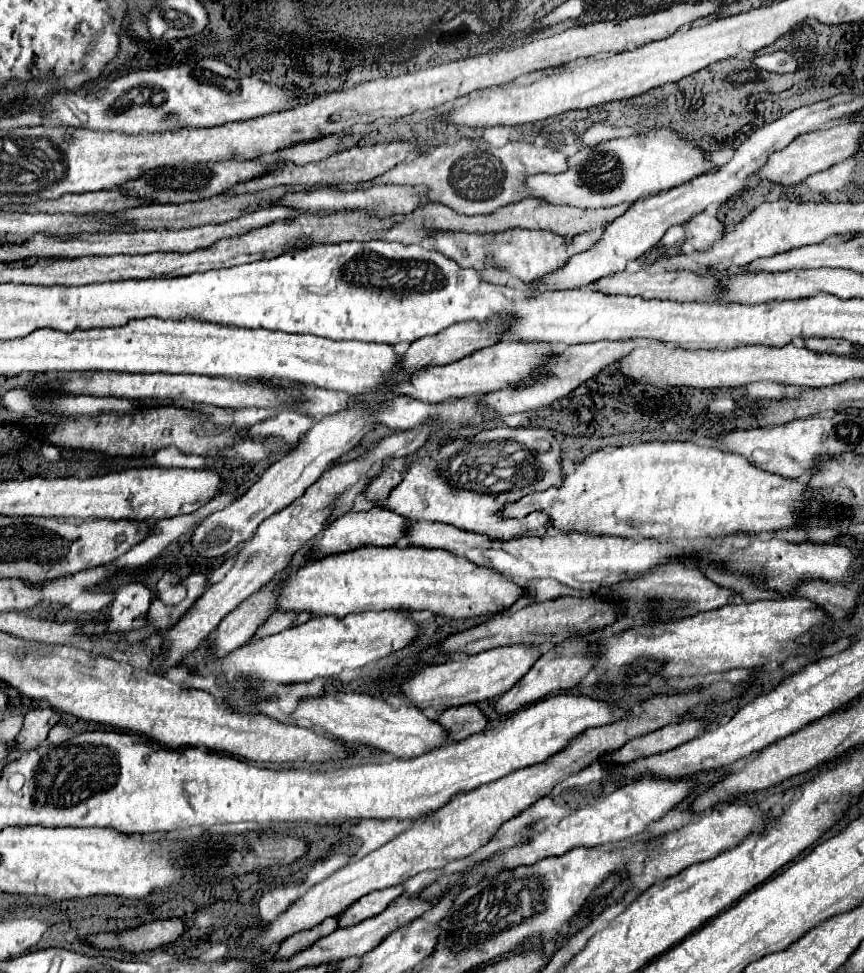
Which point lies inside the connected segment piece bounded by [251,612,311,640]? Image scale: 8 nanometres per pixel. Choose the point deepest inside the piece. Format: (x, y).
(277, 622)

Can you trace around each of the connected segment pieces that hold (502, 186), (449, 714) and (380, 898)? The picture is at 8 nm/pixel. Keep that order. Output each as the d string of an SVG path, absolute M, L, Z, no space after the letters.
M459 140L453 146L439 146L433 152L415 158L413 162L399 164L377 180L361 184L339 184L335 188L371 188L371 184L399 184L399 186L425 186L431 200L443 202L455 212L467 216L491 214L515 200L527 198L525 180L529 174L559 174L567 172L569 158L549 146L535 146L529 142L509 142L503 148L489 146L485 140Z
M463 704L463 706L457 706L457 708L447 708L437 718L437 722L443 724L449 738L455 740L455 742L483 732L489 724L487 716L479 710L477 704Z
M391 886L391 888L385 888L385 890L371 892L367 896L363 896L359 902L355 902L353 906L349 906L343 912L343 916L339 918L339 926L341 928L353 926L353 924L359 924L367 918L373 918L373 916L381 914L387 908L387 904L397 900L403 892L405 892L405 886Z

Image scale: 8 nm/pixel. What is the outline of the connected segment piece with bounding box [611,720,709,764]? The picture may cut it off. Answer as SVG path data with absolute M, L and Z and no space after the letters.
M681 720L679 724L667 724L655 732L629 740L625 746L615 750L611 758L615 764L629 764L643 756L667 752L685 744L691 738L697 738L703 730L707 730L707 726L707 720Z

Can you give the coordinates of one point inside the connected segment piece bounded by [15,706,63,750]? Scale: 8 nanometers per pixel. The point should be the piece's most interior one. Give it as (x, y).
(38, 722)

